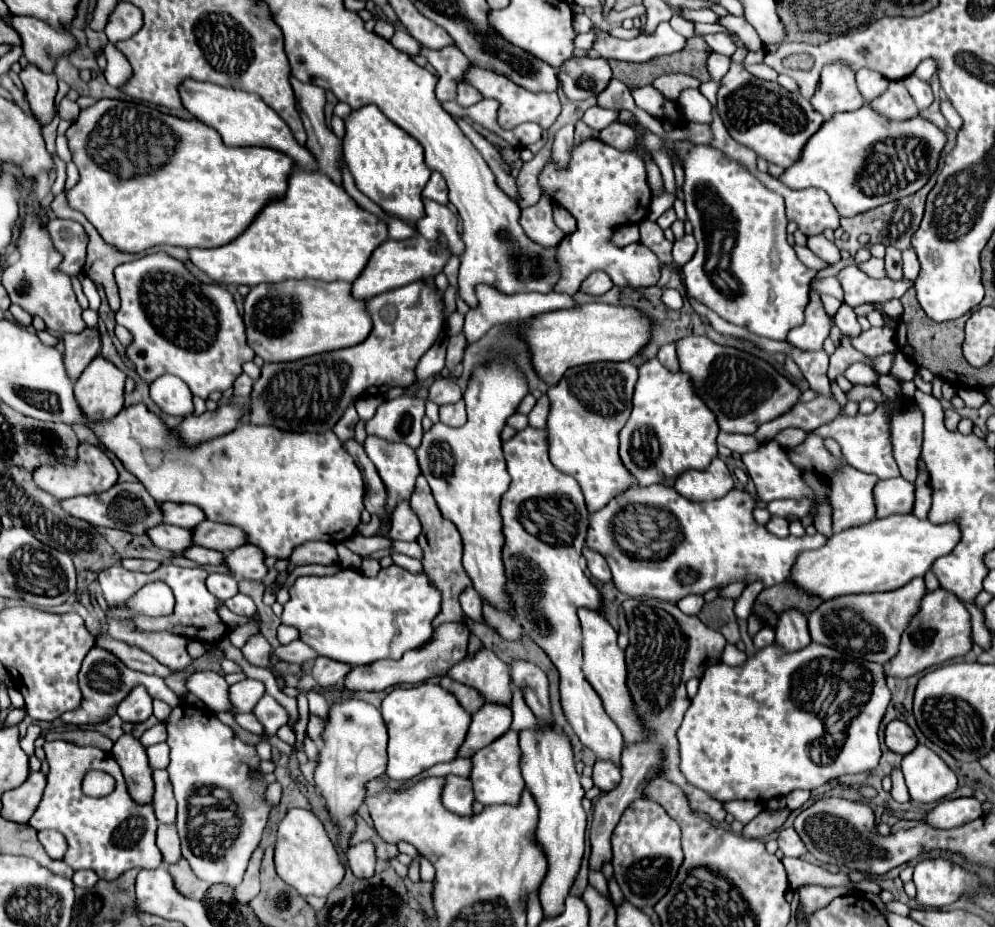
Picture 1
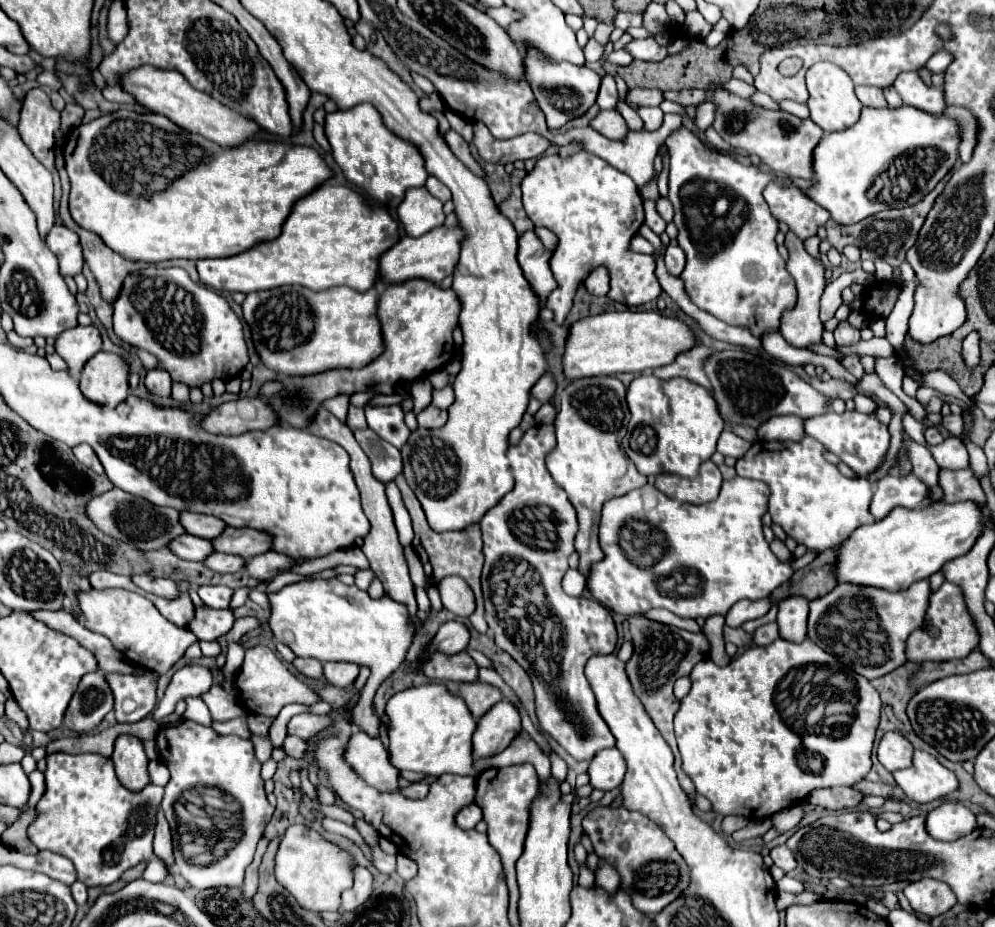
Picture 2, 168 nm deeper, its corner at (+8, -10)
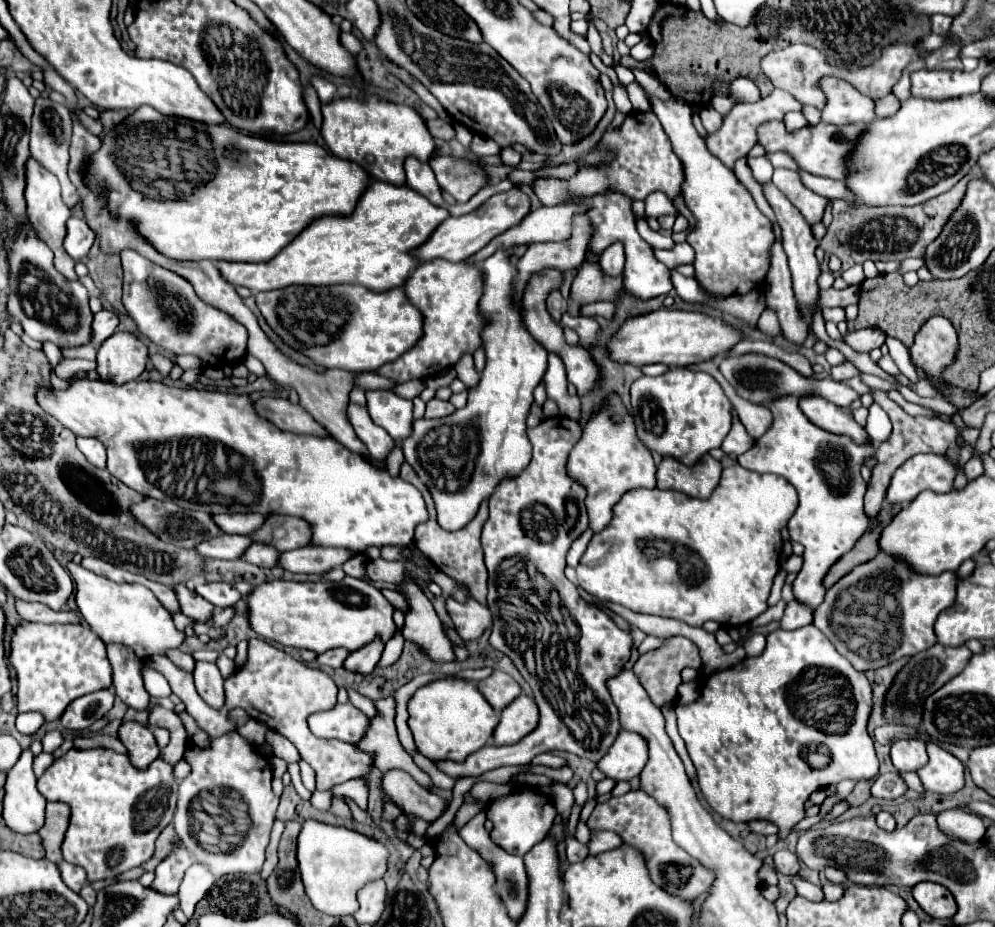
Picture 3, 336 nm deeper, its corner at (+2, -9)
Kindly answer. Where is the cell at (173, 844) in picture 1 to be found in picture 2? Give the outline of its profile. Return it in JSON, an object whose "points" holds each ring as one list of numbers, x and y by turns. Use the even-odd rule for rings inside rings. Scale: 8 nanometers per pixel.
{"points":[[152,859,152,861,148,863,148,867,144,869,144,873,142,873,142,877,144,877,146,881,162,881,166,875,168,875,168,871,166,871,162,865,158,865,156,859]]}

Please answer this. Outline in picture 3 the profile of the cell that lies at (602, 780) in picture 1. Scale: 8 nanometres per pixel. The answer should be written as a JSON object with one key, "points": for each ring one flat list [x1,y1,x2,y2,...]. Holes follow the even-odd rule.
{"points":[[620,730,618,740,610,746,606,756,598,762,598,768,612,778,614,782,632,780,638,776,648,760,648,746,646,740,634,732]]}

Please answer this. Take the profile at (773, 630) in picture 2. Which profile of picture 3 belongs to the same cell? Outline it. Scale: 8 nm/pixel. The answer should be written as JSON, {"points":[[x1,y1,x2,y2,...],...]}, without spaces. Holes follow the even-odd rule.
{"points":[[792,600,788,602,786,606,786,612,780,620,780,628,782,630,796,630,796,628,802,628,802,626,808,626,812,622,812,612,808,606]]}

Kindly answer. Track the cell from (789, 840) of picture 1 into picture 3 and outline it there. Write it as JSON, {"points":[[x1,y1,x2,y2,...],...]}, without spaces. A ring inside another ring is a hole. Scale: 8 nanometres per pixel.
{"points":[[778,850,774,854,774,868,776,872,782,872,782,874,798,874,800,870,800,862,798,862,798,856,790,850]]}

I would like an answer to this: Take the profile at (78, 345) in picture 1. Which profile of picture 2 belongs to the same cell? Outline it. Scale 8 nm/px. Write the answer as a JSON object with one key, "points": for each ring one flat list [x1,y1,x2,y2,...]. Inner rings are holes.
{"points":[[76,325,56,339,56,353,68,363,70,375,80,377,82,365,100,351,102,339,96,325]]}

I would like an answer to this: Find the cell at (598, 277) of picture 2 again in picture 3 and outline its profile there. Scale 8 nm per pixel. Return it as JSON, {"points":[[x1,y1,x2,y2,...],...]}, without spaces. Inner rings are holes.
{"points":[[612,244,608,246,602,256,600,256,600,268,604,270,604,274,618,278,624,272,624,248,622,244]]}

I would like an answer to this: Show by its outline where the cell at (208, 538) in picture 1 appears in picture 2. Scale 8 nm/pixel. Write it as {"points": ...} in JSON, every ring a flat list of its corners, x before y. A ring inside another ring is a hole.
{"points":[[228,527,220,537,216,537,216,551,248,559,262,555,270,549,272,549,272,535,250,527]]}

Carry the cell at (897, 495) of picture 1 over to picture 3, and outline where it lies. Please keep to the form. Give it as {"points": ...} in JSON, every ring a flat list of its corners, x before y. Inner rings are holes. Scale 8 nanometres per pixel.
{"points":[[918,454,902,464,890,482,886,492,888,504,908,504,922,490,932,492,950,492,956,468,946,460,946,456,936,454]]}

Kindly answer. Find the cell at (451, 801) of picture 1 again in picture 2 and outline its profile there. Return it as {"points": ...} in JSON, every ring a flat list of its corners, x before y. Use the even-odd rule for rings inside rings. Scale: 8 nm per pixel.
{"points":[[468,805,464,807,458,815,456,815,456,825,460,829,474,829,476,823,482,819,482,813,480,813,480,807,478,805]]}

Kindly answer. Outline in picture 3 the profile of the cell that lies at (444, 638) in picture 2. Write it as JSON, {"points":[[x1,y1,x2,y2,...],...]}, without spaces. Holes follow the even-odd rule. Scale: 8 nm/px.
{"points":[[472,596,468,598,466,604,460,604,452,598,448,598,446,602,448,614,456,626,456,632,462,640,476,640,482,636,482,632,492,624,492,616,490,610,480,606]]}

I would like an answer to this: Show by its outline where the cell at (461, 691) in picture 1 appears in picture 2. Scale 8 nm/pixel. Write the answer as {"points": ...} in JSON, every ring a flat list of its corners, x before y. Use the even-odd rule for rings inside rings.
{"points":[[450,681,448,689,466,701,468,709,472,711,476,719,480,719,492,705,502,701,500,689,488,683,482,683,482,681,472,681,472,683,452,683]]}

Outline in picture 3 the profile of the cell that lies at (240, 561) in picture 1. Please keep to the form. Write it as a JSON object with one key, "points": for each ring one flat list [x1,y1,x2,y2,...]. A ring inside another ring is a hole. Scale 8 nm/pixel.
{"points":[[304,546,290,552,280,554,278,566,282,566,288,572,300,572,300,574,324,574,330,568,336,568,344,564,354,554,344,548,318,548,318,546]]}

